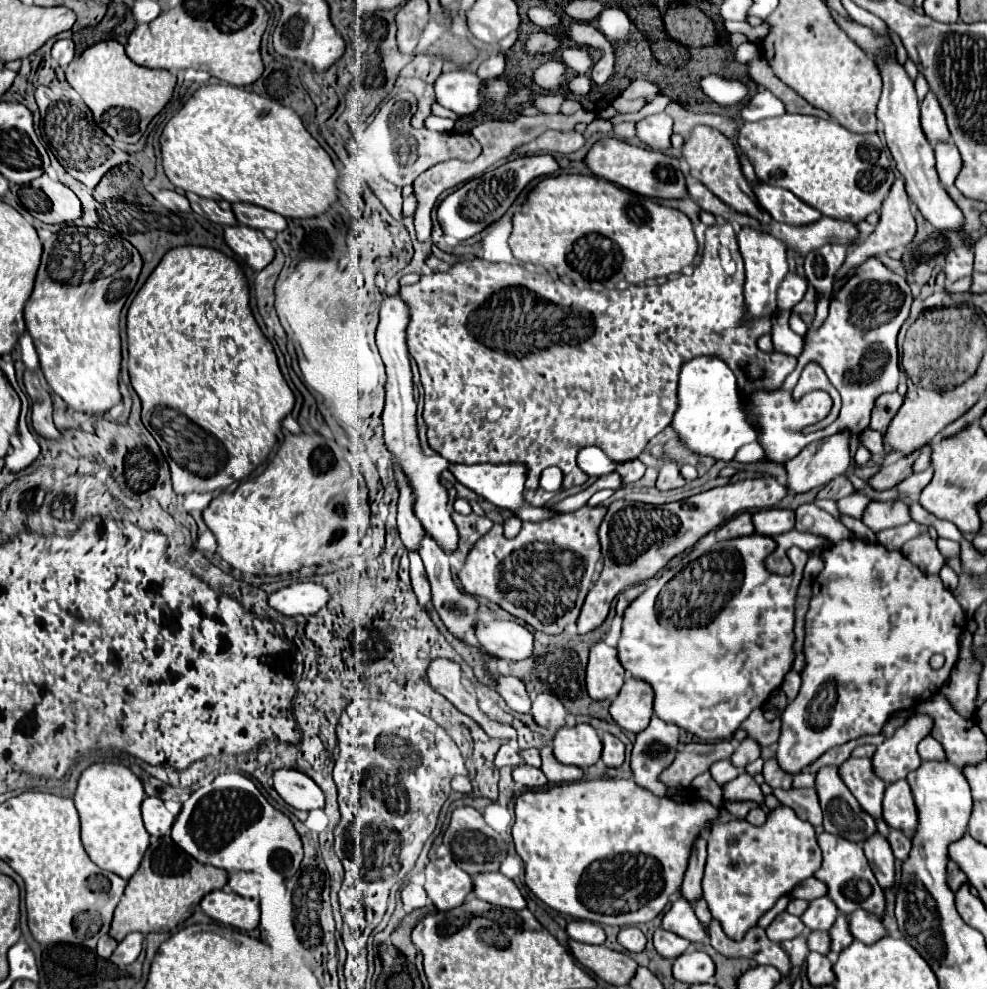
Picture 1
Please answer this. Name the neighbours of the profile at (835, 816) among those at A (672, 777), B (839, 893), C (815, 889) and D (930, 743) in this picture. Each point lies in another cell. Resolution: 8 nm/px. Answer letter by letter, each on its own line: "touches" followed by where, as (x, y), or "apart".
A: apart
B: touches (843, 837)
C: apart
D: apart

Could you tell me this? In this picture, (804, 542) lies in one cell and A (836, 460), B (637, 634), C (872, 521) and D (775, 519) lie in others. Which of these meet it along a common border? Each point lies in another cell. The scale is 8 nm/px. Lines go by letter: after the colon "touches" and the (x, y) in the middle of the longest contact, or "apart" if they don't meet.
A: apart
B: touches (796, 546)
C: apart
D: touches (784, 532)

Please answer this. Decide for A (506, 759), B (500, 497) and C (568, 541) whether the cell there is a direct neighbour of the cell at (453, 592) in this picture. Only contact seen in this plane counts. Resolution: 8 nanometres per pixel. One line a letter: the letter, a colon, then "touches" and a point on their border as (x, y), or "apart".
A: apart
B: apart
C: touches (470, 594)

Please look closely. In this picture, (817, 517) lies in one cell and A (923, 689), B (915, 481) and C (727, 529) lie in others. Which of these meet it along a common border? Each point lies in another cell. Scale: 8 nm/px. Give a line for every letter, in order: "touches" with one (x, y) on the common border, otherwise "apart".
A: touches (841, 539)
B: apart
C: apart

